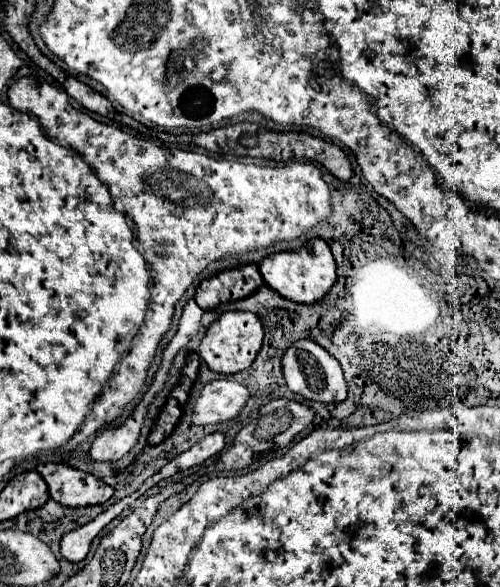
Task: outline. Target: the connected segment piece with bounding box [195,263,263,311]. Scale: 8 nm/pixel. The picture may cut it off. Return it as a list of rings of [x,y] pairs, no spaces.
[[[245,263],[203,279],[197,287],[195,301],[203,311],[209,311],[215,309],[219,303],[251,295],[261,283],[263,277],[259,273],[259,267],[255,263]]]

